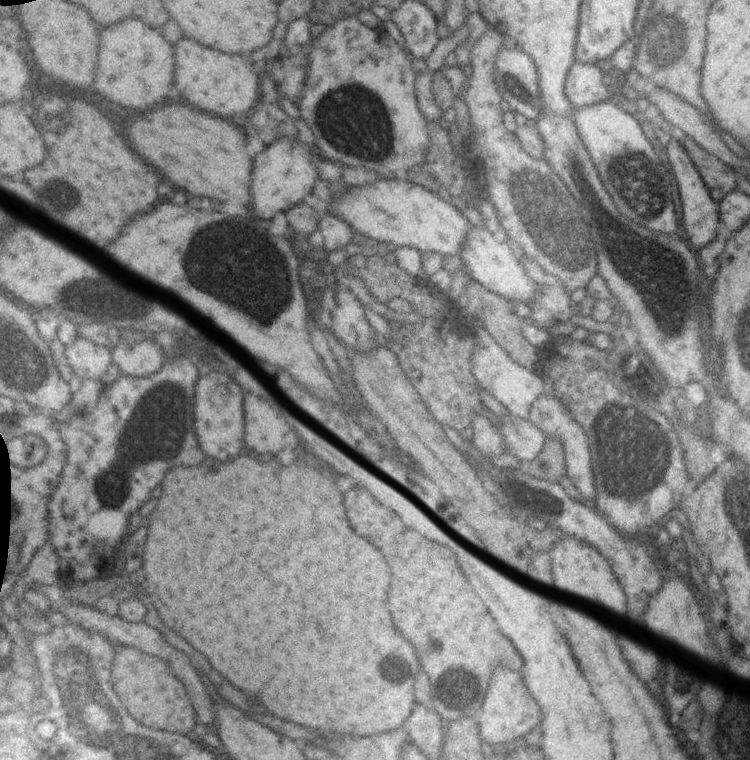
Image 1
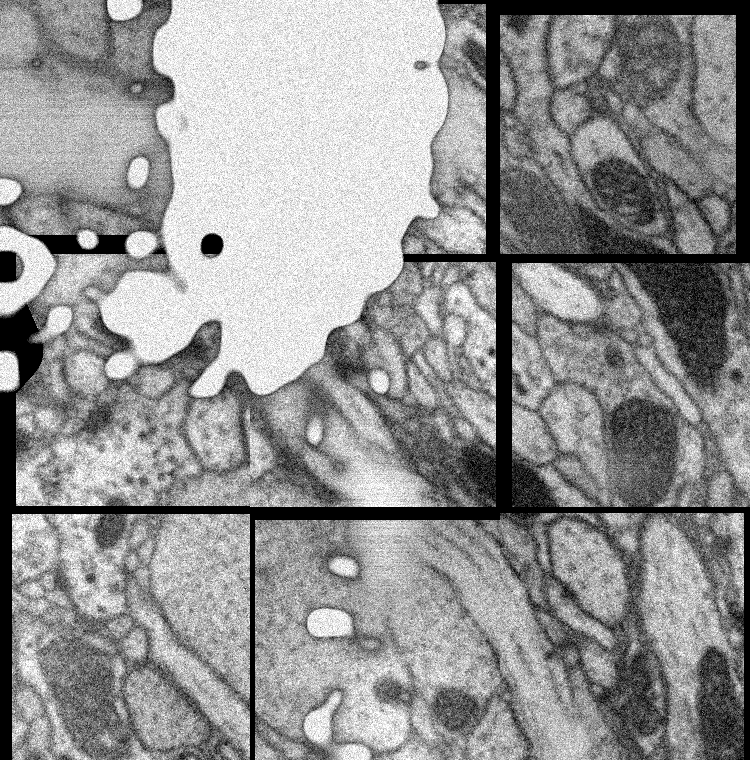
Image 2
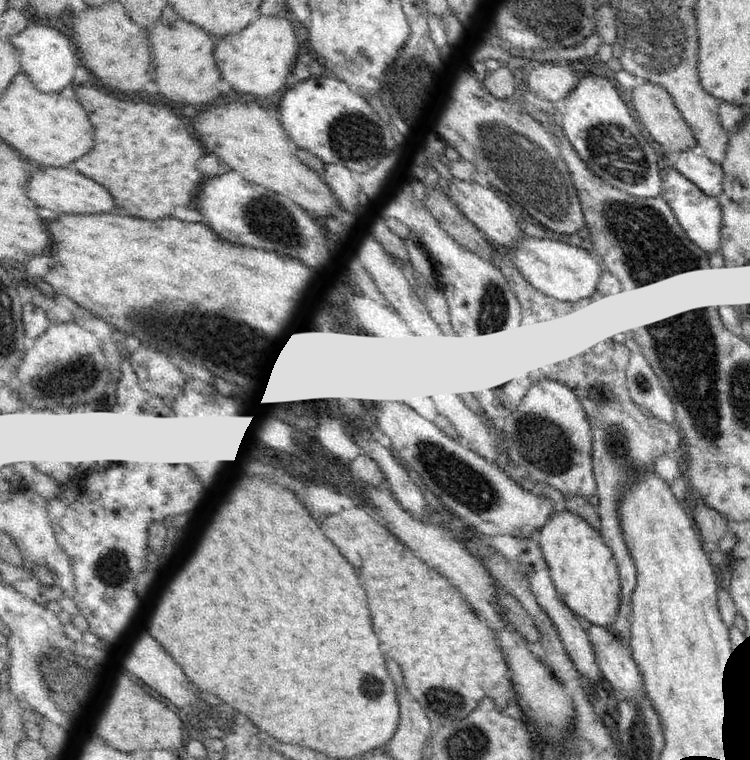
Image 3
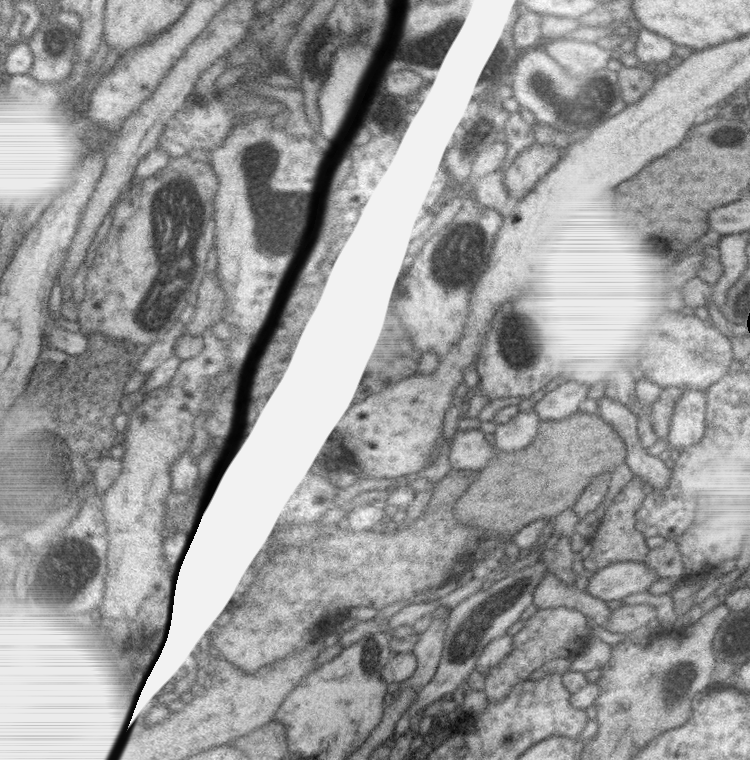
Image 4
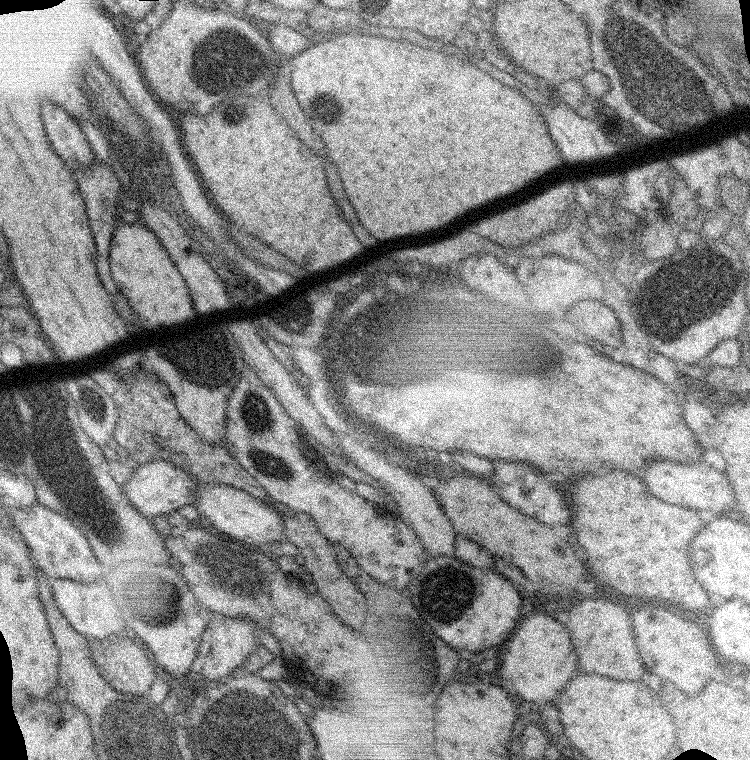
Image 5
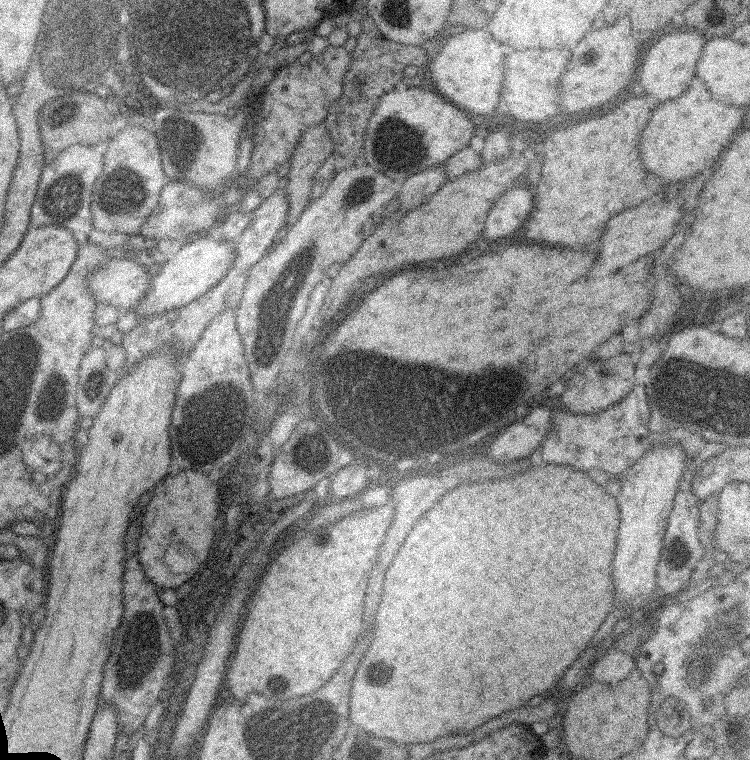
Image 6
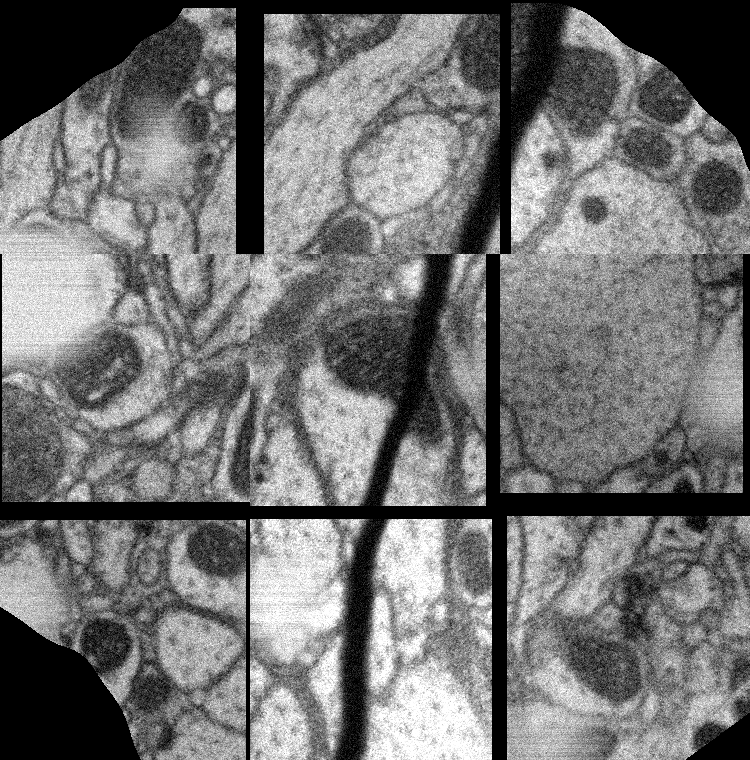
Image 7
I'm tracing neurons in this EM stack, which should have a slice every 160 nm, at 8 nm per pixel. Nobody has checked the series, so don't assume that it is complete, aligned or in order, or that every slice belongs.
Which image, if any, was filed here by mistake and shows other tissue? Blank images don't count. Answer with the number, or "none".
4

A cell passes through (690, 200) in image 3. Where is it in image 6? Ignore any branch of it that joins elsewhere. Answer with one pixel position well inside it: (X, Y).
(47, 255)

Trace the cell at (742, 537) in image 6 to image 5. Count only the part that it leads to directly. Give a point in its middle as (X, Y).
(700, 167)

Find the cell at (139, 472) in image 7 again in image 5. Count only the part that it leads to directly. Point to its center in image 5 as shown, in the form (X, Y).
(320, 559)

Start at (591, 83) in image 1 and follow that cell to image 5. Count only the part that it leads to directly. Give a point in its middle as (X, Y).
(232, 641)

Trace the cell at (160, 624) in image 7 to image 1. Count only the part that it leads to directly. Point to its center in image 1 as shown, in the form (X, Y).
(222, 85)

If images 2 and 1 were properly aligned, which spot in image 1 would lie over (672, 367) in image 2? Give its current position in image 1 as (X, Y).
(654, 368)

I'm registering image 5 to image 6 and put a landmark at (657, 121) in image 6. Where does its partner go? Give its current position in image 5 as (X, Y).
(696, 577)

